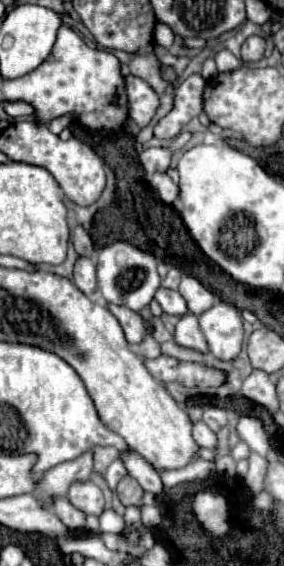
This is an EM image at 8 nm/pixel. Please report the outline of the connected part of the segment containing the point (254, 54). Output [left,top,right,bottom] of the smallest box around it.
[242,36,266,62]

